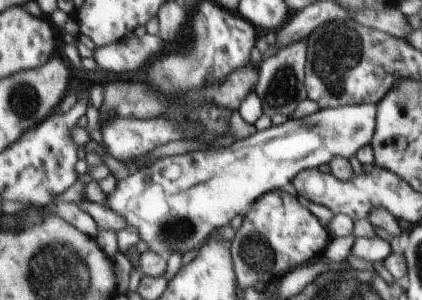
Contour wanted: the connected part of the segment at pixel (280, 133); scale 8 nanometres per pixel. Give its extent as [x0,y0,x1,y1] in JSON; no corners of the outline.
[105,103,377,260]

